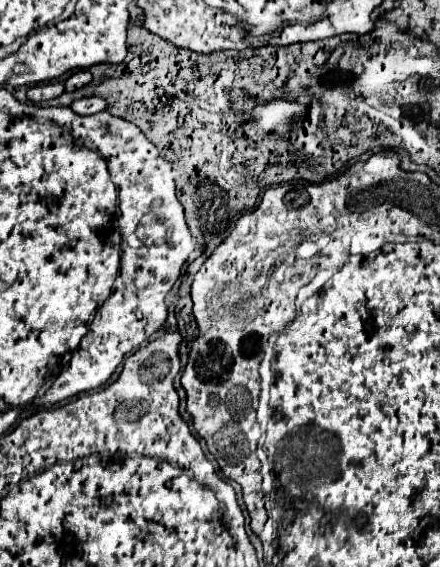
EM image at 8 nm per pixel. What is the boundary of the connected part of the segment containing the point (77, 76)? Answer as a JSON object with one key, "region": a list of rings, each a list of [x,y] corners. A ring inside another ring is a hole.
{"region":[[[78,70],[78,72],[74,72],[74,74],[64,82],[66,92],[74,92],[74,90],[78,90],[78,88],[86,86],[90,80],[92,80],[90,70]]]}

